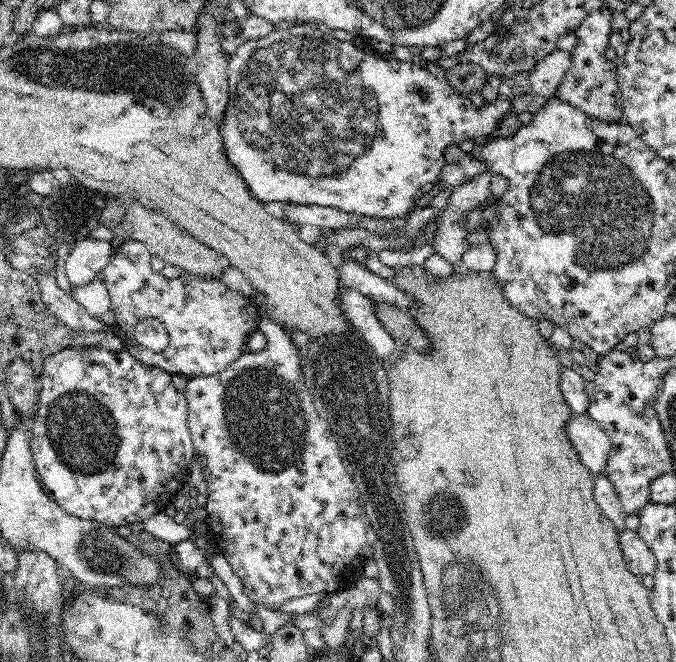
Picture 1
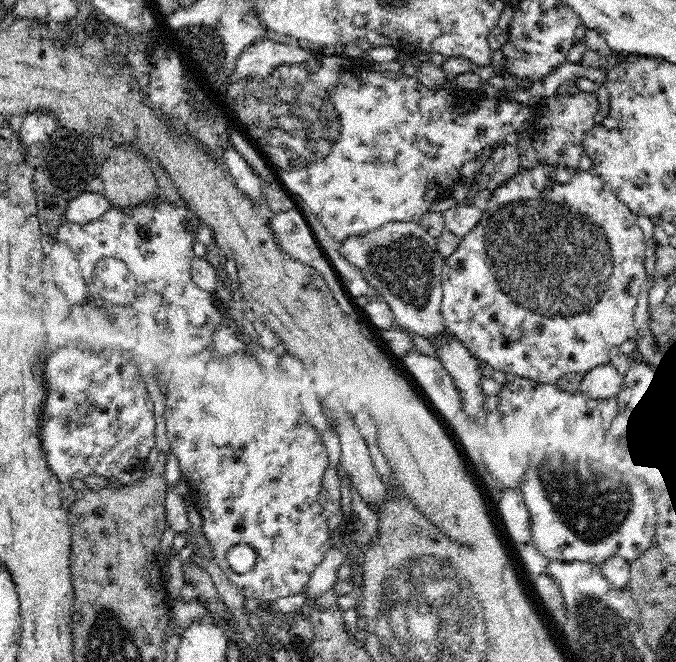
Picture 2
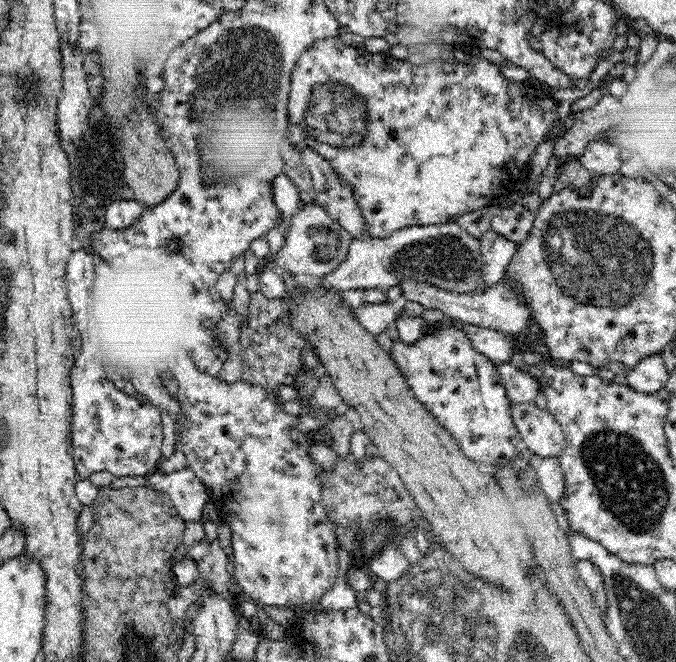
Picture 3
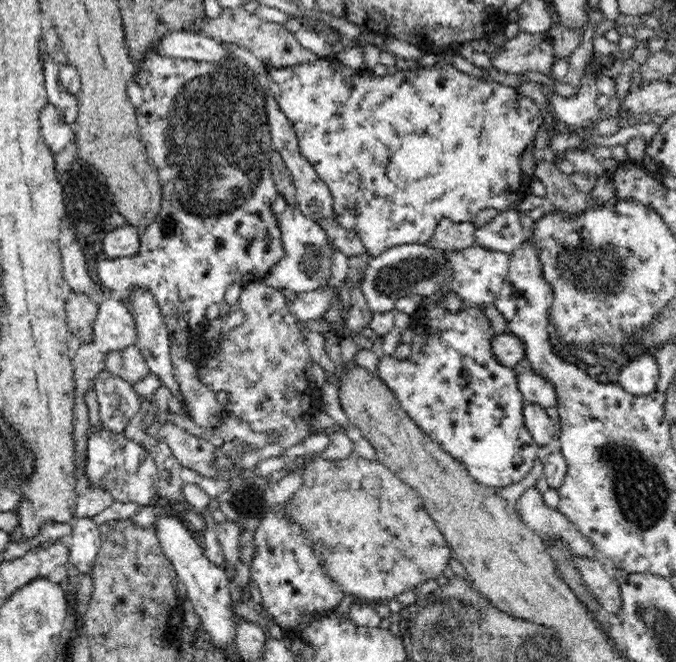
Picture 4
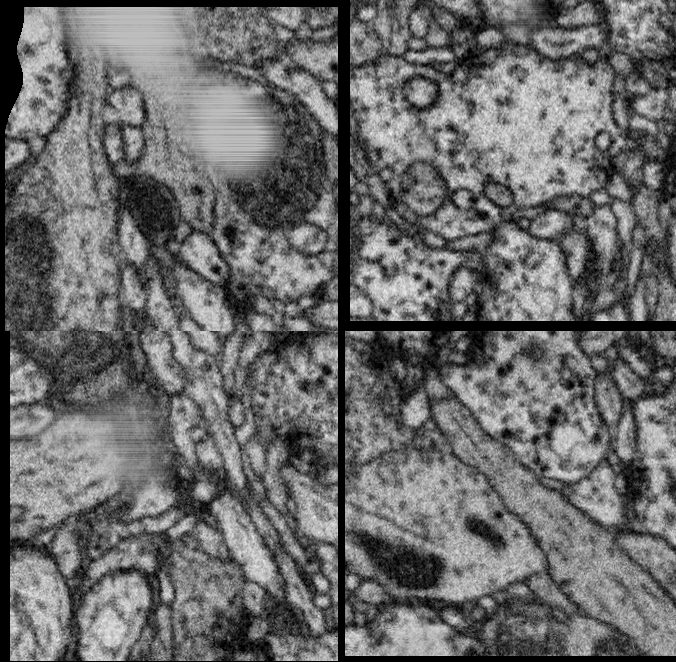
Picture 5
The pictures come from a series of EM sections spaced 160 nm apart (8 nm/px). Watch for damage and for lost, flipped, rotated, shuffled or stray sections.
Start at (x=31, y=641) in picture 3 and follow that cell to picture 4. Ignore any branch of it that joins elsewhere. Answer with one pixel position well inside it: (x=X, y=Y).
(x=25, y=636)

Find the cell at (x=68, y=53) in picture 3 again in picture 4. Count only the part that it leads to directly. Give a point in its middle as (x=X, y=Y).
(x=58, y=134)

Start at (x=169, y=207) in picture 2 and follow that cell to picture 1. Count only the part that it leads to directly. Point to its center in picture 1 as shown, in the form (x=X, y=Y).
(x=207, y=324)

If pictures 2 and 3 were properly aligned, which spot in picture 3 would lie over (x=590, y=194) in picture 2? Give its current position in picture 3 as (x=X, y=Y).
(x=638, y=191)

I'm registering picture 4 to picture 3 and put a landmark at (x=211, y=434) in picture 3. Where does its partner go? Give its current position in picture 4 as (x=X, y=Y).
(x=214, y=461)

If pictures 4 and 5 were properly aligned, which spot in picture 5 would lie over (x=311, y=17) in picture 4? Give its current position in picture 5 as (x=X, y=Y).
(x=374, y=11)

